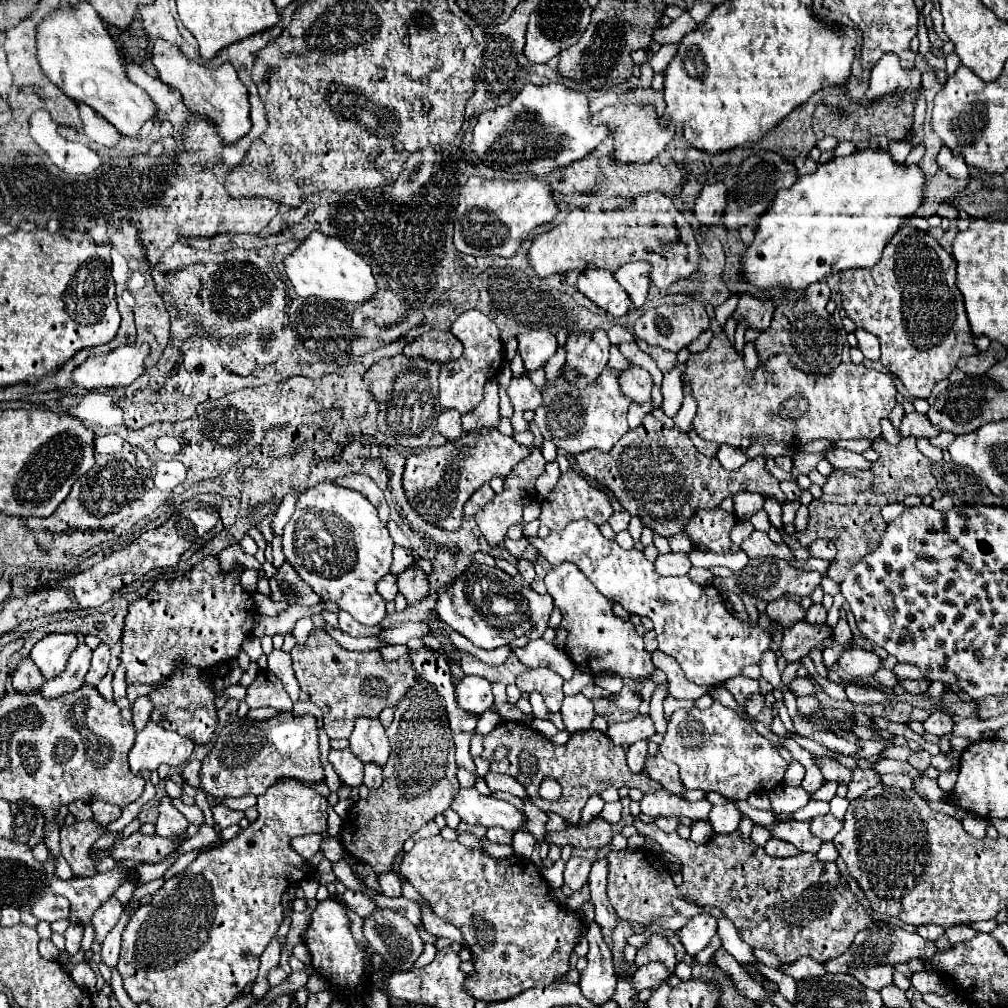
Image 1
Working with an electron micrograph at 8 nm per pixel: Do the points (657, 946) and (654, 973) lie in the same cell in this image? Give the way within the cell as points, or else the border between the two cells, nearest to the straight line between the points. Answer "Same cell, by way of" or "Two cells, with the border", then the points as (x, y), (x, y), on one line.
Two cells, with the border (638, 967), (649, 965), (653, 962), (660, 962), (663, 963), (663, 966), (667, 967), (667, 970), (674, 972)

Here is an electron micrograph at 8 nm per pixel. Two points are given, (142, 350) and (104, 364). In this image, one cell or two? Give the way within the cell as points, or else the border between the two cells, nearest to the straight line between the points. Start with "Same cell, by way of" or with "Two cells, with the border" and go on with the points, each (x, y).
Same cell, by way of (123, 357)

